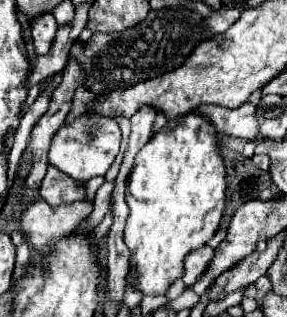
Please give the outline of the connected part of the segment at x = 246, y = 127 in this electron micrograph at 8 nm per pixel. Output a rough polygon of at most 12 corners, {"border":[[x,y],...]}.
{"border":[[203,104],[197,112],[207,116],[217,132],[245,140],[259,138],[255,106],[235,110]]}

